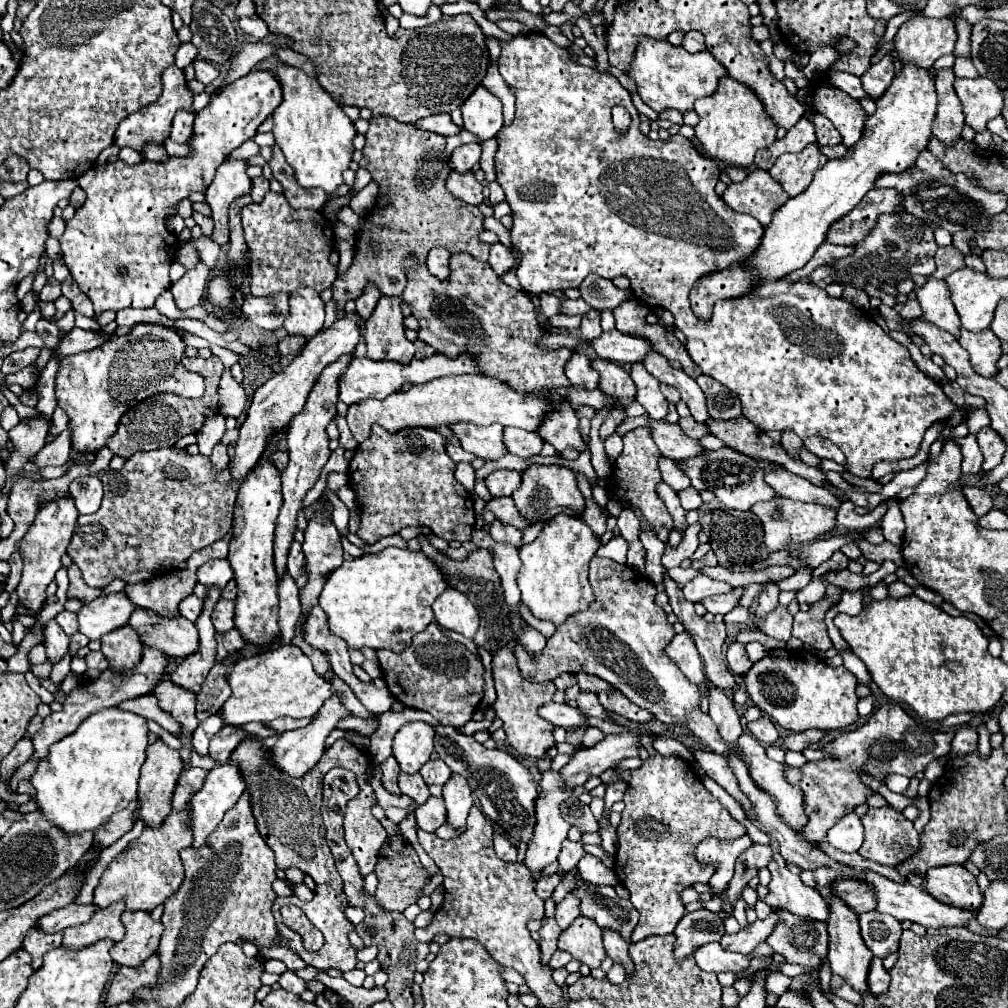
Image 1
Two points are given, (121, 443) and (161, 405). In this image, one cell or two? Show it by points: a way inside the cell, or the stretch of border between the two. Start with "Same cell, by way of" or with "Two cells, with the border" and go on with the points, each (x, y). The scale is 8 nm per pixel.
Same cell, by way of (143, 425)

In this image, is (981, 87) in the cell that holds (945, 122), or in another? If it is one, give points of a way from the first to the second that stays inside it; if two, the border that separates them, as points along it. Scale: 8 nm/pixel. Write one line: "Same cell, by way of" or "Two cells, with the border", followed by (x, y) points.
Two cells, with the border (957, 78), (954, 82), (954, 88), (956, 94), (958, 95), (958, 98), (960, 99), (962, 110), (964, 111), (965, 124)

